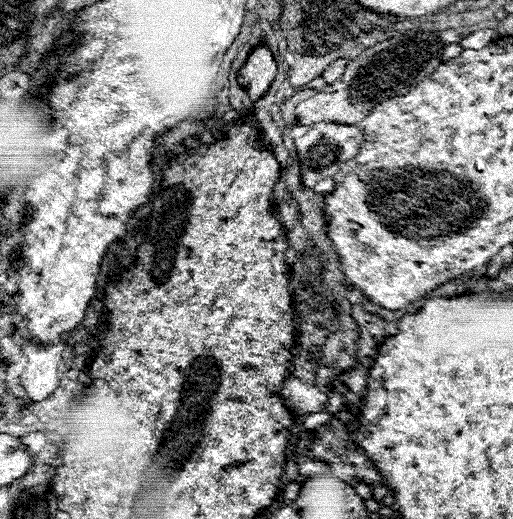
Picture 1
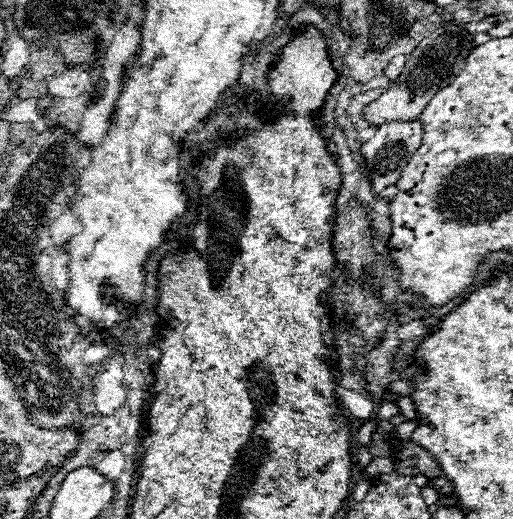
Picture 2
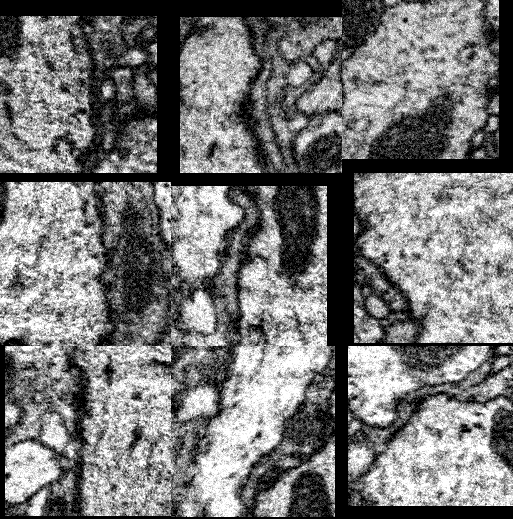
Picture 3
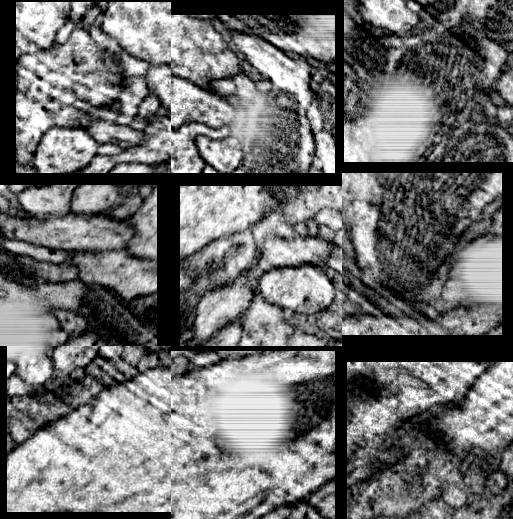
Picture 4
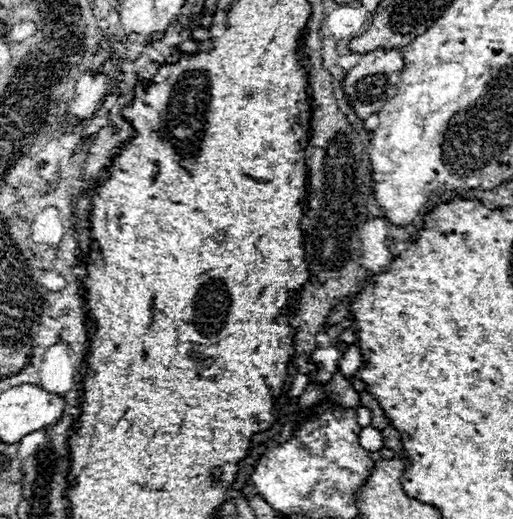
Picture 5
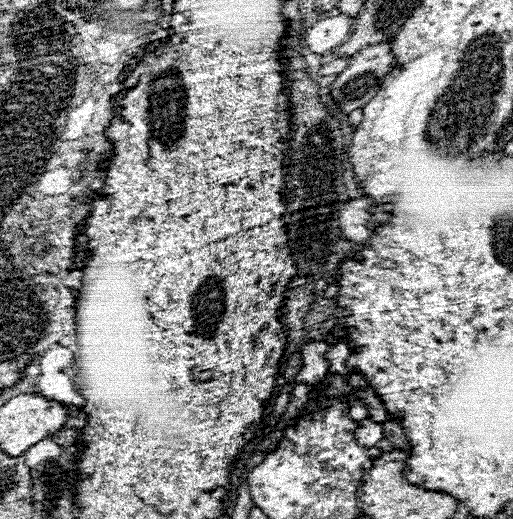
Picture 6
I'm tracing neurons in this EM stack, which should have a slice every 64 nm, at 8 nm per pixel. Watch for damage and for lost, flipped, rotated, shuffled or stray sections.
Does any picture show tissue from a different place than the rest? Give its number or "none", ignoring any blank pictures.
4

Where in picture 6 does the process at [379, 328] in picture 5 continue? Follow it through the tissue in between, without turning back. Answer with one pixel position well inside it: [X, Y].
[464, 324]

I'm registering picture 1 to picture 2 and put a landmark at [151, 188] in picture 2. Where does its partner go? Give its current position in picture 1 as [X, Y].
[110, 177]

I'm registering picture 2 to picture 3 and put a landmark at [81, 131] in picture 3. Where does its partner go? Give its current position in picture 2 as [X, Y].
[333, 479]

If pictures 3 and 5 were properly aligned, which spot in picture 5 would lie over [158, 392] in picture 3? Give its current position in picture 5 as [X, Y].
[167, 346]

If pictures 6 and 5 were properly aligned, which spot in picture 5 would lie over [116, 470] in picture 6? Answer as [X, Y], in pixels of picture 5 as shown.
[112, 454]

